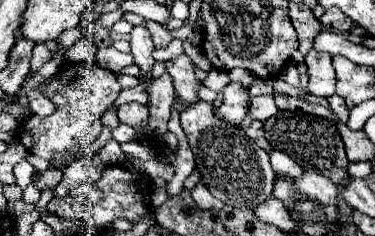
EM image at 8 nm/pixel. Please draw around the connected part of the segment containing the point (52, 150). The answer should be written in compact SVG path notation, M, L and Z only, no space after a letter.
M96 61L86 63L64 63L60 71L46 83L38 87L38 91L50 99L56 105L56 111L48 117L28 117L18 127L18 139L20 143L34 155L50 161L56 153L74 153L82 155L84 149L88 149L96 137L100 135L102 113L114 103L118 97L116 87L120 87L116 75L104 67L100 67Z

